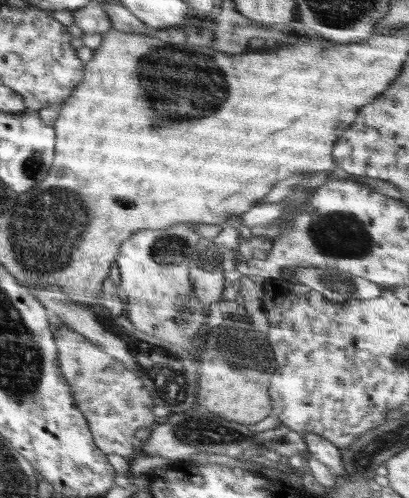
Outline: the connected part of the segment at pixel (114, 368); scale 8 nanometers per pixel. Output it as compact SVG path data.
M58 328L54 334L60 372L68 382L74 402L82 411L90 427L96 446L104 454L119 454L132 459L135 452L136 430L150 428L160 420L152 413L152 398L142 380L128 370L122 361L106 353L98 344L90 342L80 333L68 328Z

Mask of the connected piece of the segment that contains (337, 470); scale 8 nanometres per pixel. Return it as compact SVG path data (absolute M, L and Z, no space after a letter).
M308 432L302 433L302 437L308 445L310 457L322 462L335 477L344 477L347 474L345 465L342 463L342 453L335 444L322 436Z

